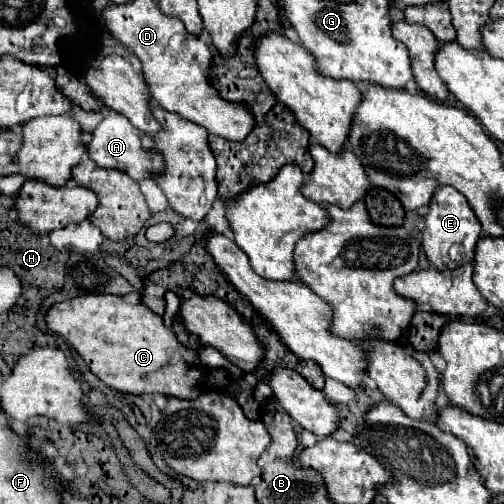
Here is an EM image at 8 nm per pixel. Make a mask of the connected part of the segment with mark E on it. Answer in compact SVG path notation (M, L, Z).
M451 186L439 188L435 196L429 202L429 212L425 214L425 228L423 228L423 250L429 258L429 262L437 270L453 270L461 264L471 262L475 254L475 244L481 236L481 224L475 216L475 212L469 208L467 198L459 194Z

